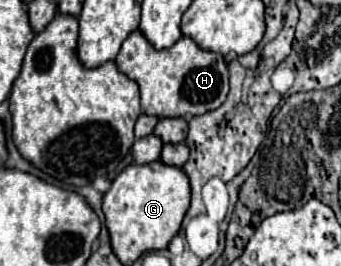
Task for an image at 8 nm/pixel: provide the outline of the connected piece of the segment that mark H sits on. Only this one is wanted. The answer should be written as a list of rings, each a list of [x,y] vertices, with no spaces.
[[[135,30],[123,42],[115,62],[117,62],[117,66],[123,74],[127,74],[131,80],[135,80],[139,84],[143,112],[145,114],[155,114],[159,118],[179,118],[179,116],[189,118],[189,116],[205,114],[209,110],[219,108],[225,102],[227,94],[229,94],[229,68],[227,68],[225,56],[217,54],[217,52],[211,52],[211,50],[199,48],[189,36],[183,36],[181,40],[177,40],[169,48],[157,50],[157,48],[153,48],[153,44],[145,38],[145,34],[141,30]]]

